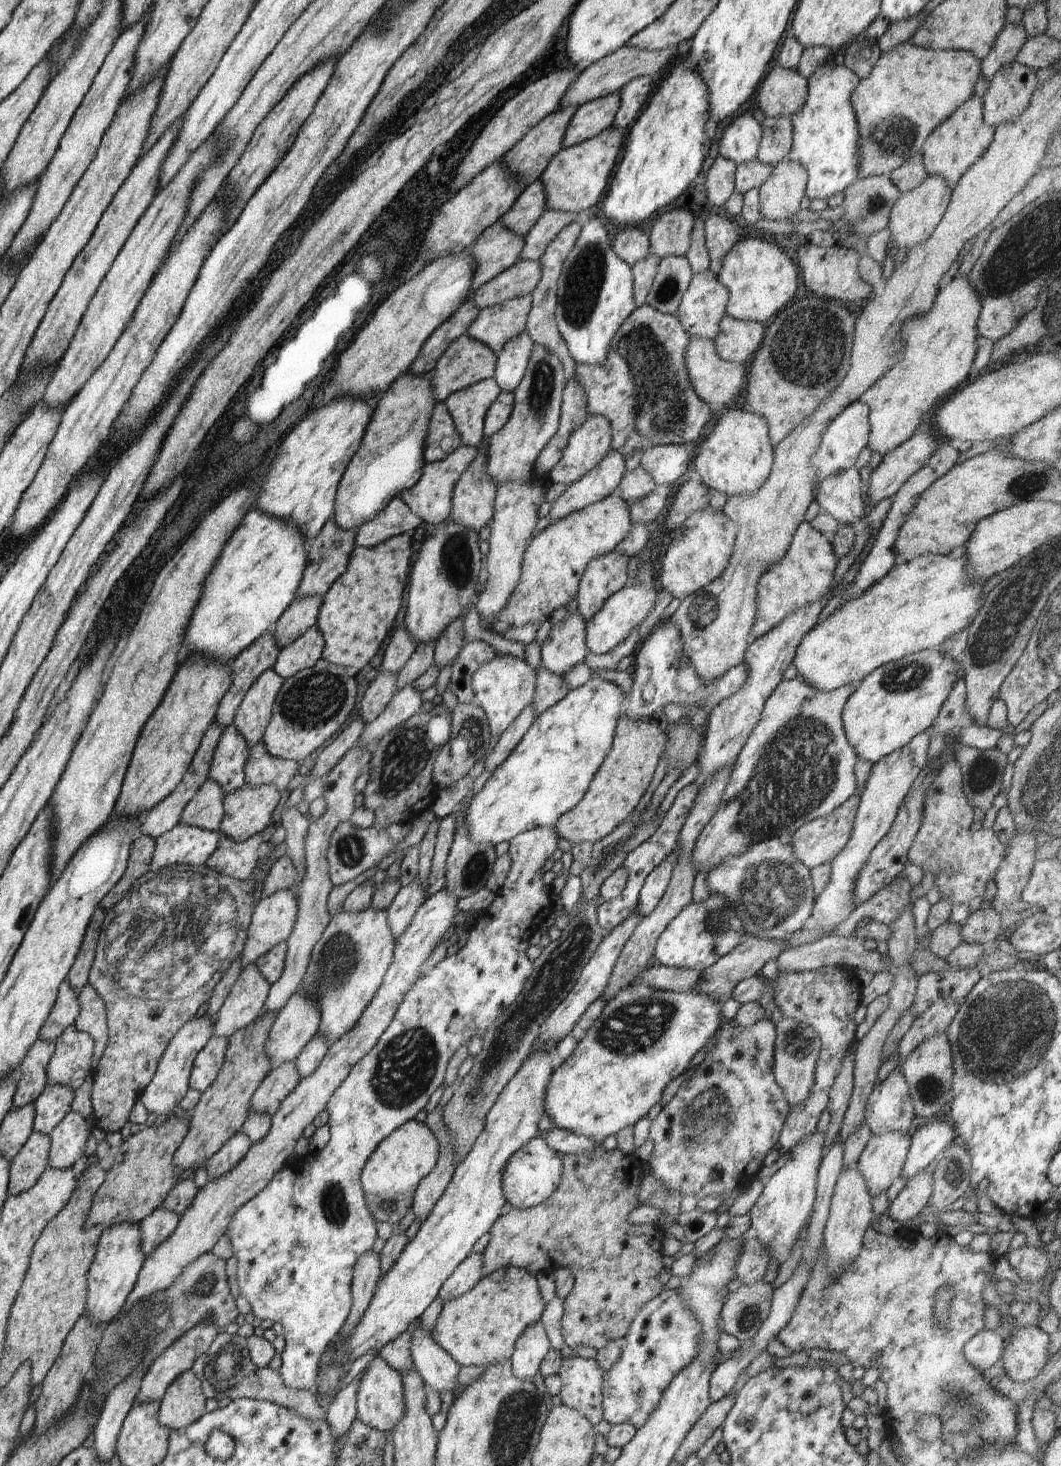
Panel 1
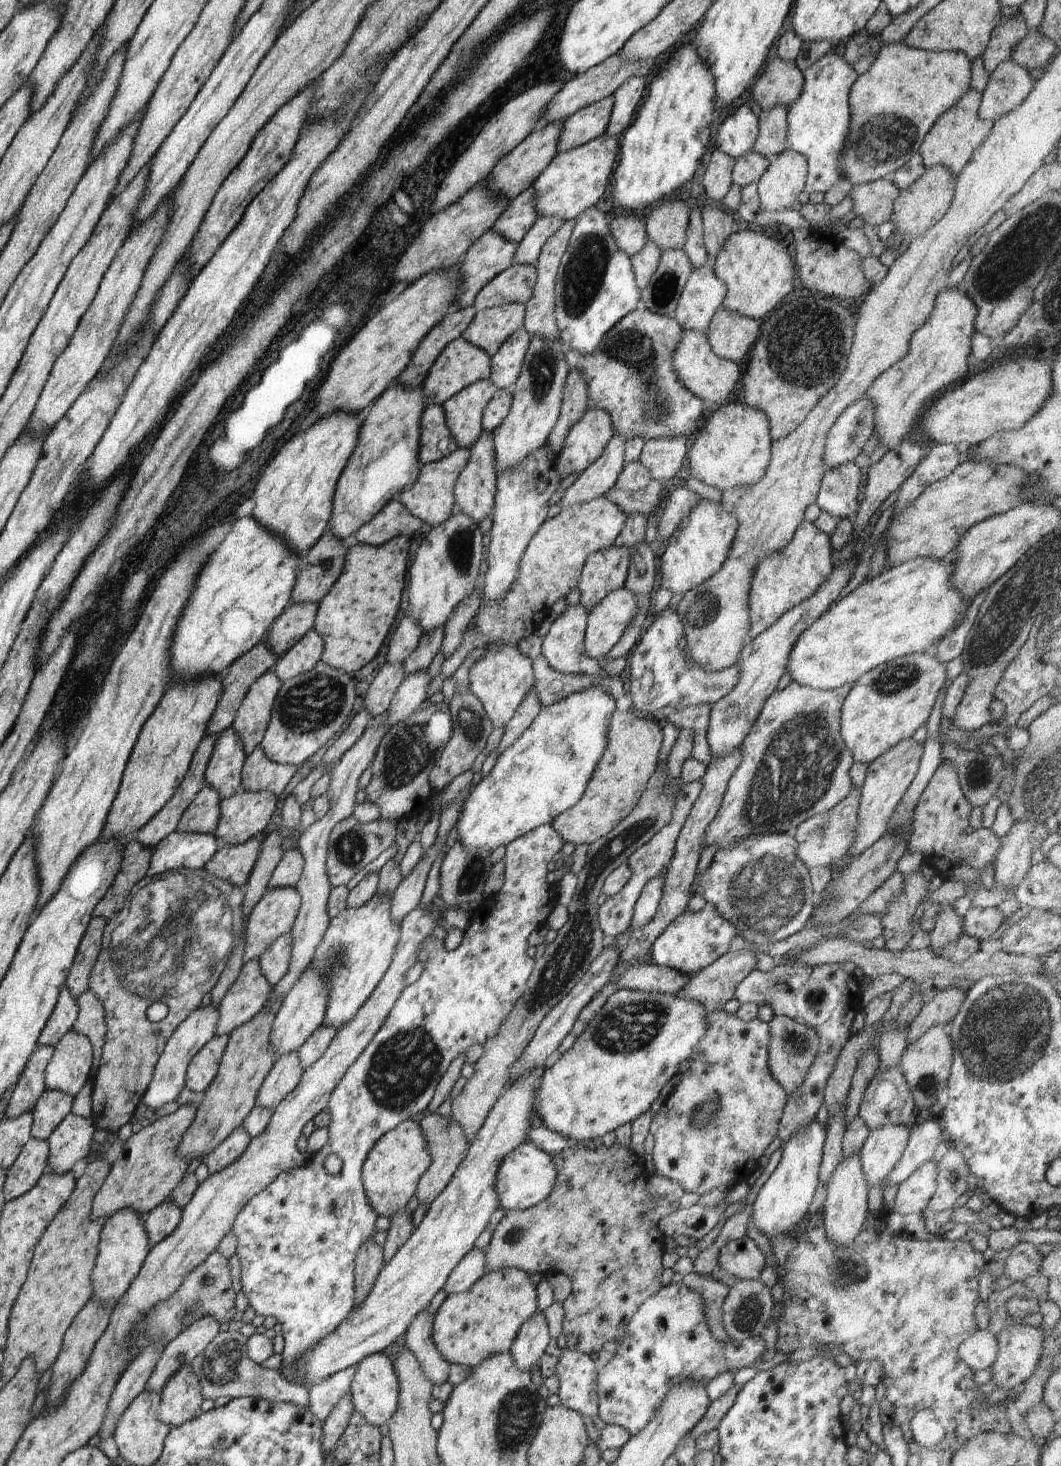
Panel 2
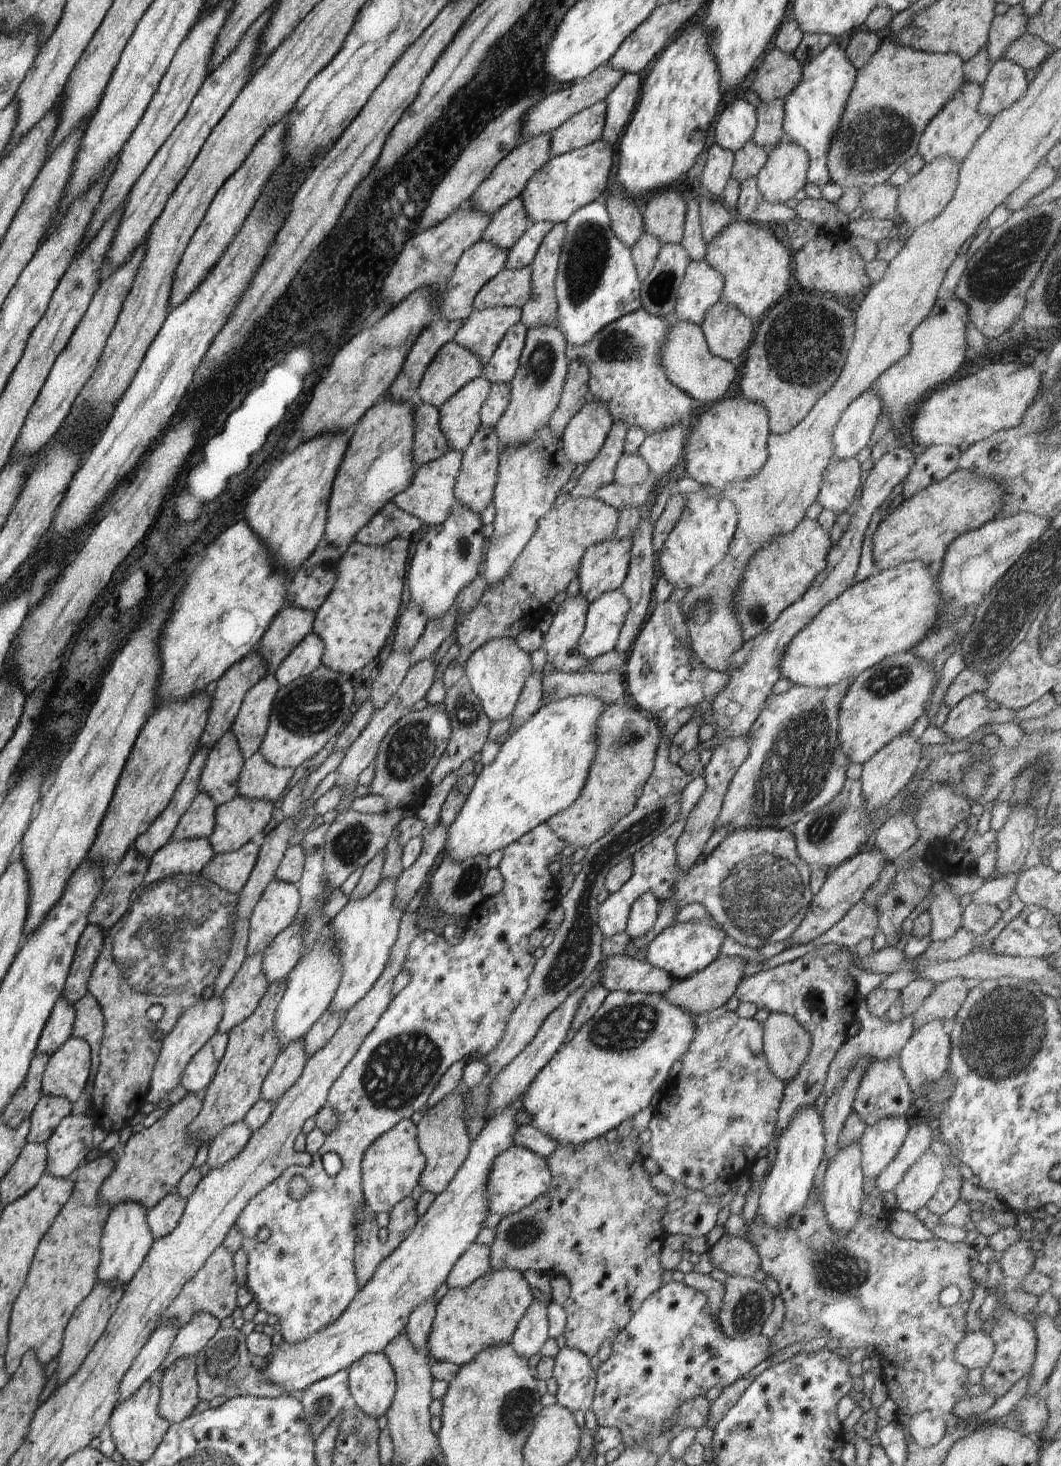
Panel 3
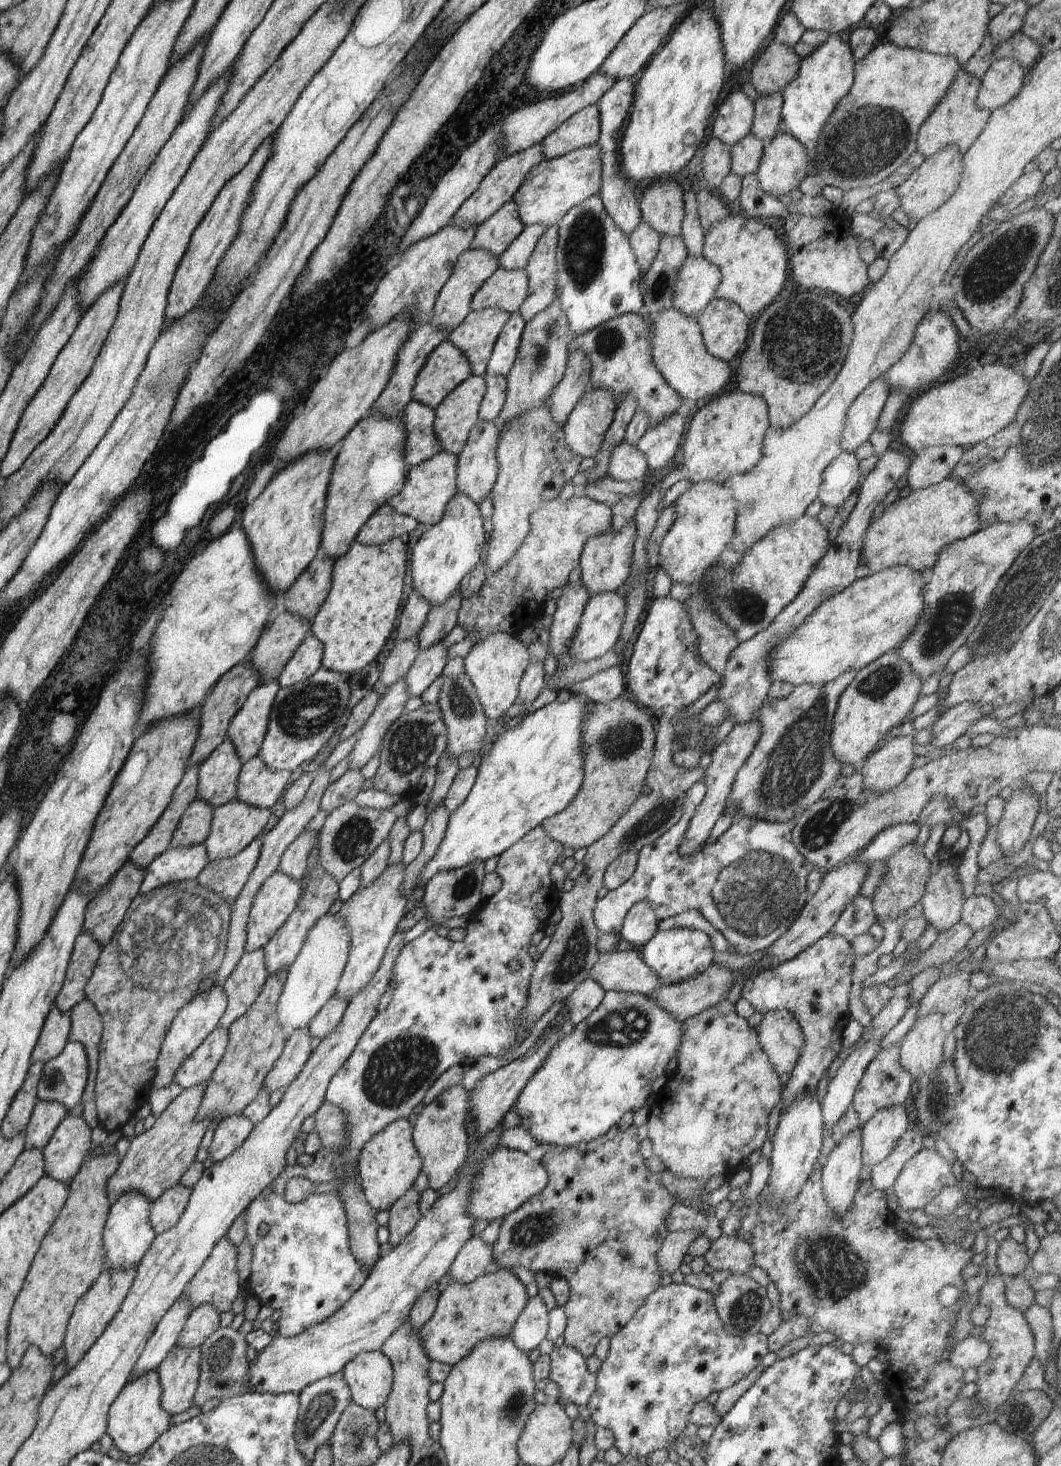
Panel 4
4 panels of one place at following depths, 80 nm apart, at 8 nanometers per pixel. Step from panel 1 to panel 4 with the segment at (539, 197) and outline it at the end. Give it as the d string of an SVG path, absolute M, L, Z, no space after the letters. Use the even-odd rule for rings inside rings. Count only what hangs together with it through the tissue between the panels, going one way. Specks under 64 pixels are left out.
M516 202L504 204L498 212L476 227L470 249L486 250L500 257L508 246L524 232L524 224L518 218Z

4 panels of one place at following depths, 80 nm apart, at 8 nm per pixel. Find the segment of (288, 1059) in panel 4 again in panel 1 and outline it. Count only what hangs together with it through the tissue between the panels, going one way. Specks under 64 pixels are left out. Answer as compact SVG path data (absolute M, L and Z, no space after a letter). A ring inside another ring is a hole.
M288 1062L273 1068L264 1078L260 1087L252 1094L249 1114L268 1114L274 1116L280 1104L301 1082L295 1062Z

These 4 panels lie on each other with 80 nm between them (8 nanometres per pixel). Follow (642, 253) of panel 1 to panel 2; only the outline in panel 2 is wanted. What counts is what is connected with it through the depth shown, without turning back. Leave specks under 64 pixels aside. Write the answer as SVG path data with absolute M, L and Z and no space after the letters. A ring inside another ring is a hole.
M613 211L609 214L609 228L622 254L628 258L640 254L648 242L643 220L633 214L620 214Z

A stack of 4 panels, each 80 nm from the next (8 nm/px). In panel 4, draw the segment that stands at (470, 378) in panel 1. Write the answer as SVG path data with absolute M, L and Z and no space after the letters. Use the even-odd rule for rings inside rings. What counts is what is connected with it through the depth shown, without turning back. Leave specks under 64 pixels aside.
M444 340L432 350L424 368L418 372L412 401L435 410L452 390L456 390L470 376L472 370L466 354Z

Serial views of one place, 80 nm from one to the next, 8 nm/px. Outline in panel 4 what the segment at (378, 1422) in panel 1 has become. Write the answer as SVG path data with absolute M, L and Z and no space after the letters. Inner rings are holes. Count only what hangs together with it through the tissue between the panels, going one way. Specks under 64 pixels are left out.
M381 1351L360 1352L344 1369L351 1401L366 1410L385 1405L393 1382L393 1369Z

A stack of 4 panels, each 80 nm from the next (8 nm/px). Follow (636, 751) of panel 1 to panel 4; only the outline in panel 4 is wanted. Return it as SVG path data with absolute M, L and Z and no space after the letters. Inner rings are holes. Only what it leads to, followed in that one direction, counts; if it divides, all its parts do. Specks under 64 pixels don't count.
M619 700L606 704L588 702L582 722L584 778L570 805L539 826L546 834L572 850L588 848L603 838L636 802L652 766L655 738L655 717L646 715L634 702Z

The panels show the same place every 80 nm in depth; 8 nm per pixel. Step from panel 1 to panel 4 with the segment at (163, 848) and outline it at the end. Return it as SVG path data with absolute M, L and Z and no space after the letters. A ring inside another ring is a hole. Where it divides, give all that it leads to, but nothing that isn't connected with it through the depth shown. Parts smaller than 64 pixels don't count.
M204 844L169 847L143 870L144 879L139 894L145 896L166 884L172 884L172 882L195 880L209 862L210 858L208 858Z

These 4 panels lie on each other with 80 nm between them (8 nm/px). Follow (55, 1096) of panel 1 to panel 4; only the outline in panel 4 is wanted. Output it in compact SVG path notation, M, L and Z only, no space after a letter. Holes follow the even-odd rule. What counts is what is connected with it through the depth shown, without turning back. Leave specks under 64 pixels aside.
M39 1100L26 1126L25 1150L43 1150L60 1122L69 1114L64 1104Z

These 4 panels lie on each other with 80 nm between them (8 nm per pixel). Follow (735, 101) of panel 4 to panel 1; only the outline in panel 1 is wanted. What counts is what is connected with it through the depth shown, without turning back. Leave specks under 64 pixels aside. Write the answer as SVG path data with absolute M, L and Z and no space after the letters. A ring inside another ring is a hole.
M750 113L738 116L720 138L720 156L736 166L758 158L758 148L764 132Z

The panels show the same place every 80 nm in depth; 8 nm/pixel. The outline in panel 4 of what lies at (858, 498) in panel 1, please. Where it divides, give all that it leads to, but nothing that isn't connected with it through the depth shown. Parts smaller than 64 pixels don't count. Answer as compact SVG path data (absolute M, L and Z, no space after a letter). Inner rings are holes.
M841 453L822 474L818 500L823 506L837 509L842 506L860 484L859 461L852 453Z

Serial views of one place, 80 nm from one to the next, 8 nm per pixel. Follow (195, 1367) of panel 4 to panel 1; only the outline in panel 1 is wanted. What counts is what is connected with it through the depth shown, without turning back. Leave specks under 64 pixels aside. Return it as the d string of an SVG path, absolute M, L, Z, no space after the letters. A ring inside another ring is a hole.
M192 1370L180 1374L160 1402L158 1423L171 1431L184 1430L206 1414L207 1399Z

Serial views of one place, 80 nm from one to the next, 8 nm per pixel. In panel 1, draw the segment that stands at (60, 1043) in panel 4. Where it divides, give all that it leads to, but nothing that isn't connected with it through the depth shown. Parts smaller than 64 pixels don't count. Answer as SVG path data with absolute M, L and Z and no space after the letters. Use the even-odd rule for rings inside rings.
M65 979L59 987L52 1010L42 1026L39 1039L56 1041L64 1031L73 1026L79 1016L78 992Z

